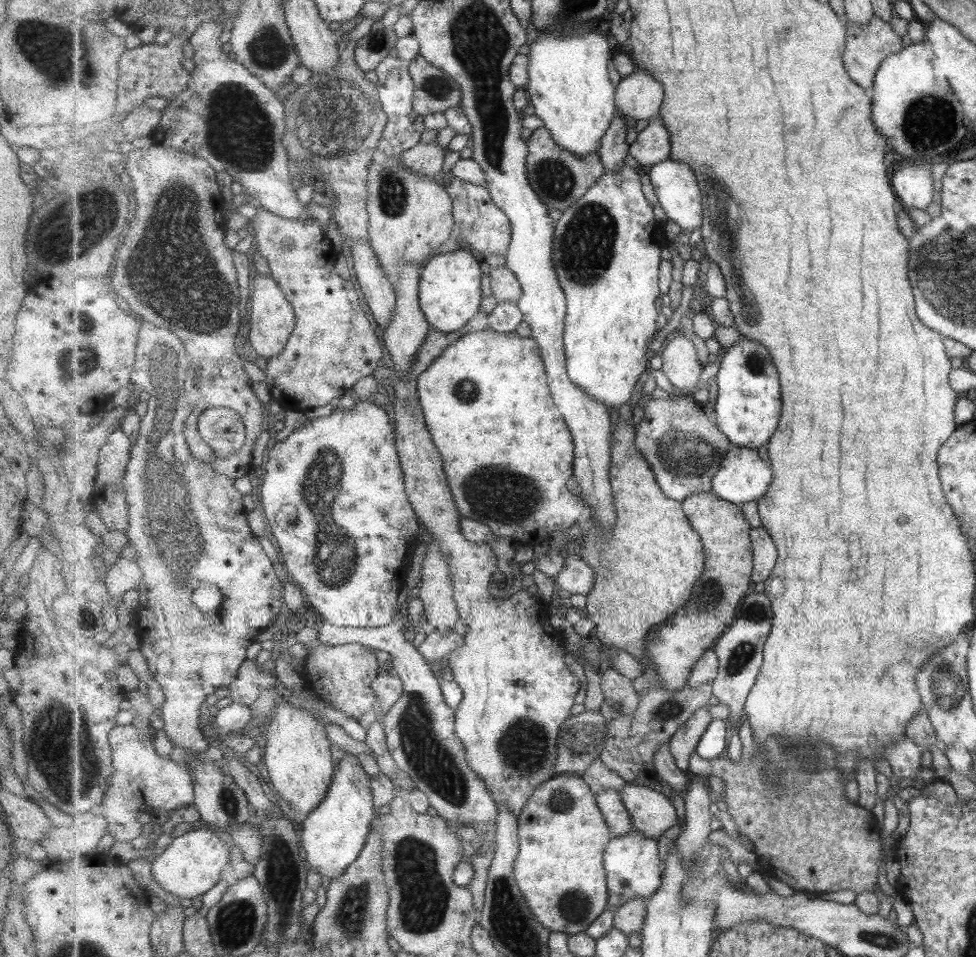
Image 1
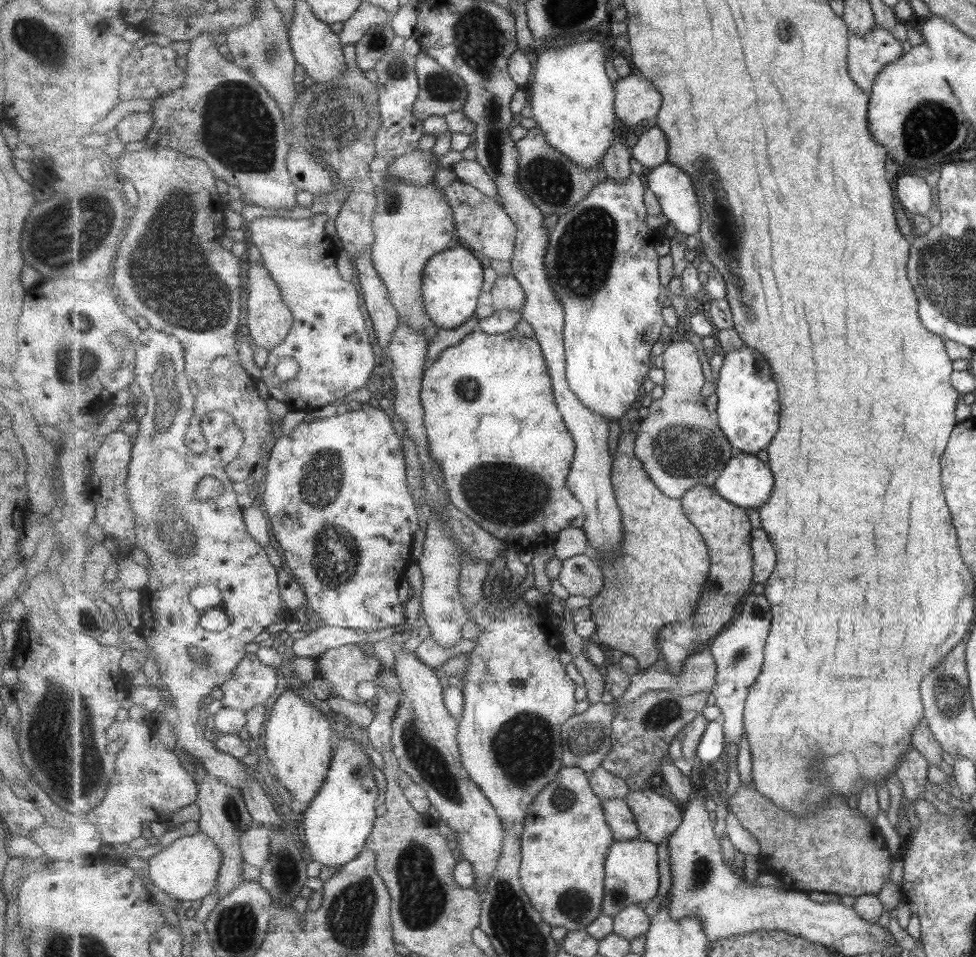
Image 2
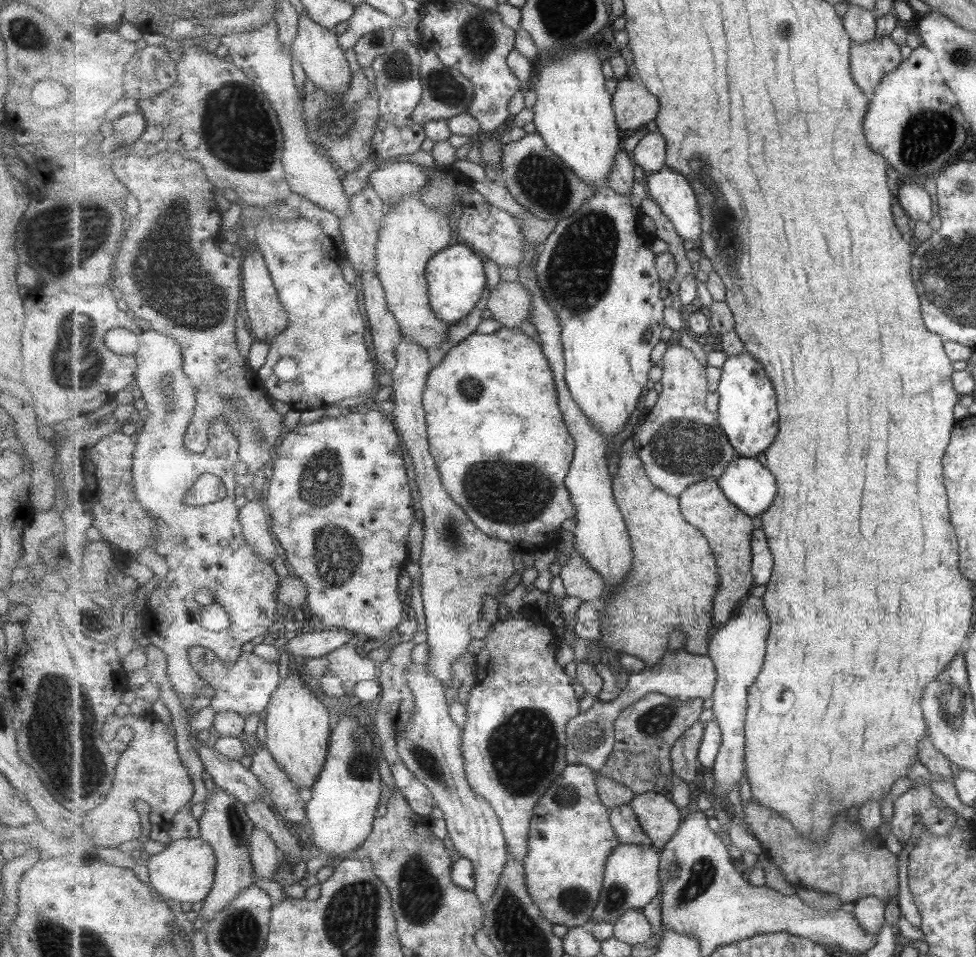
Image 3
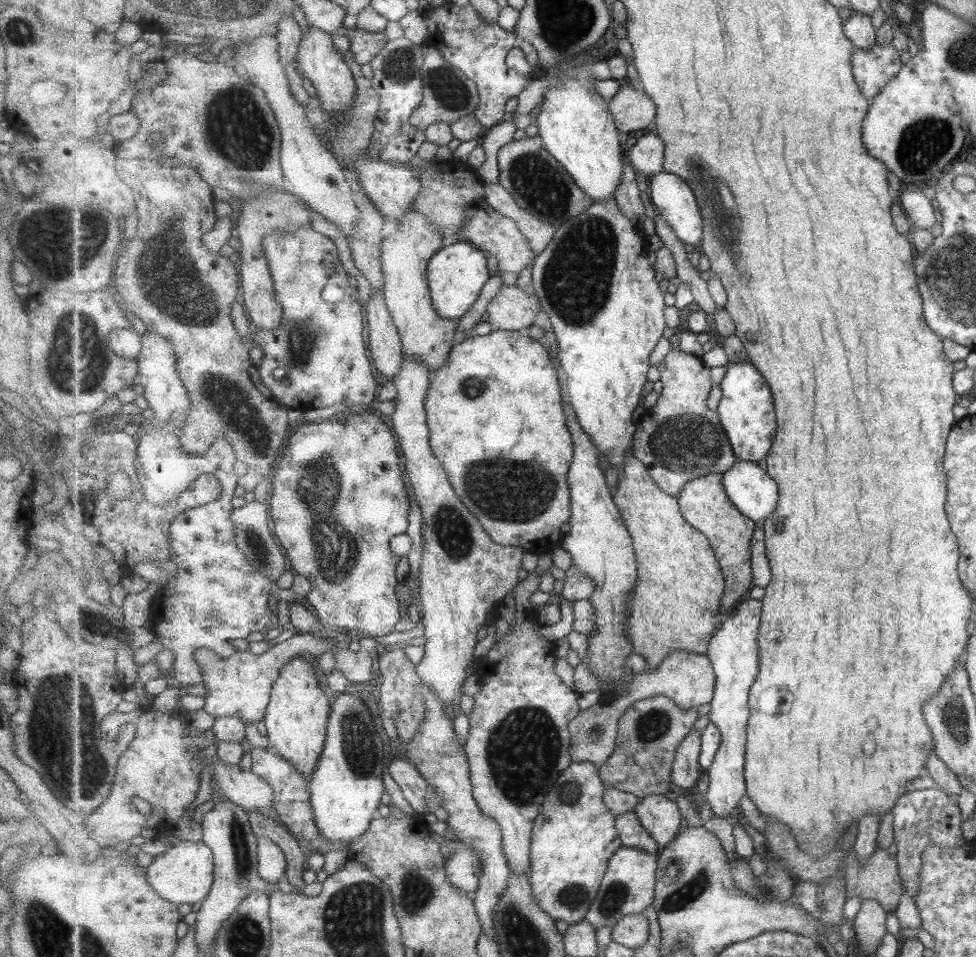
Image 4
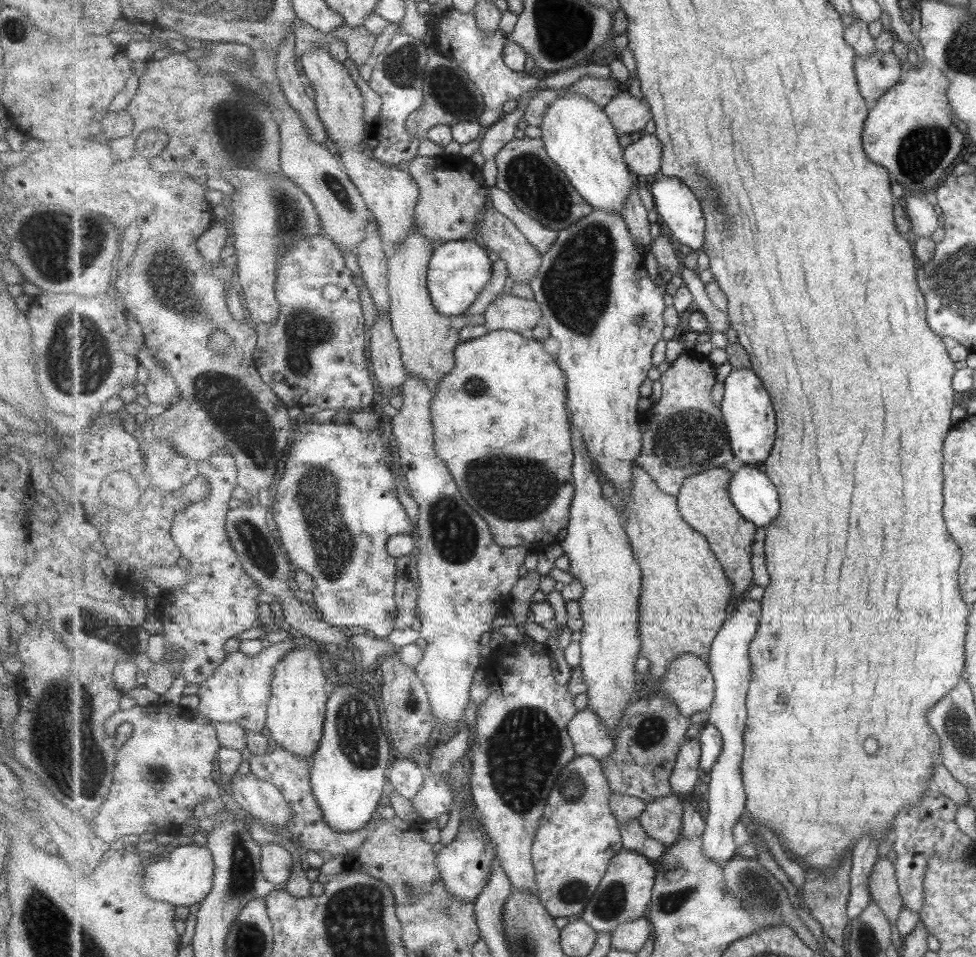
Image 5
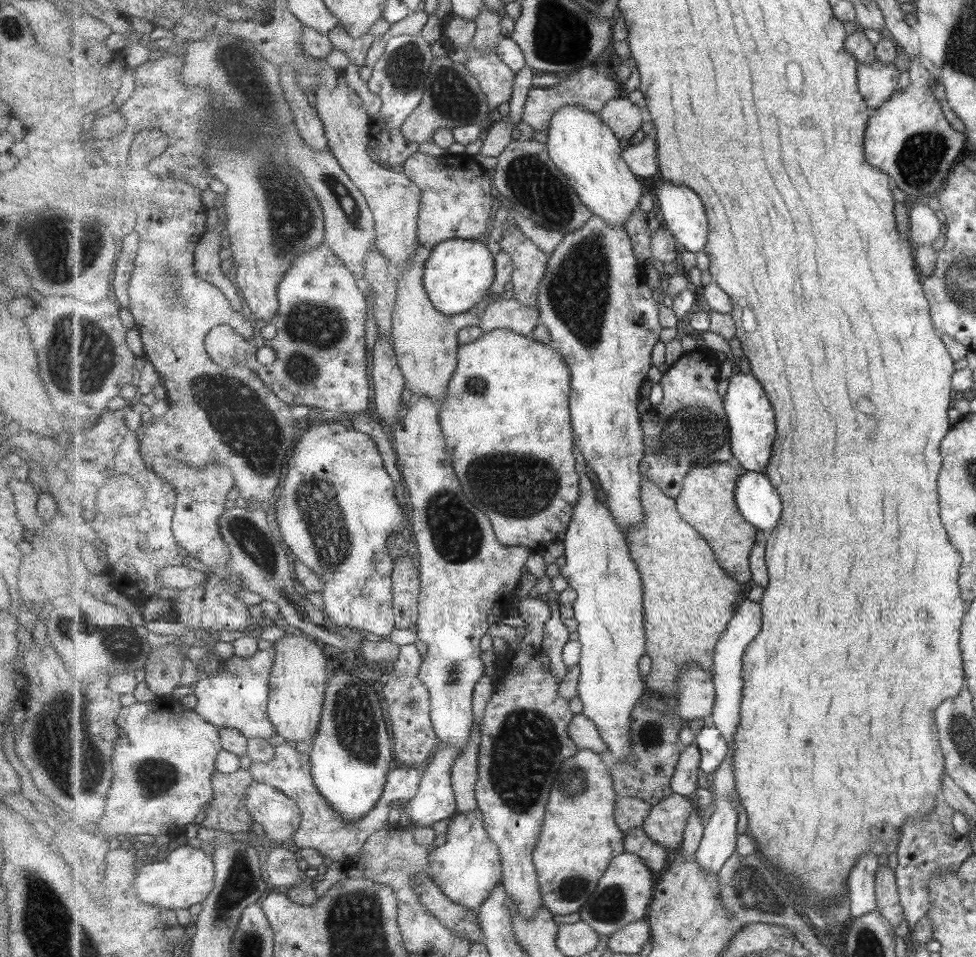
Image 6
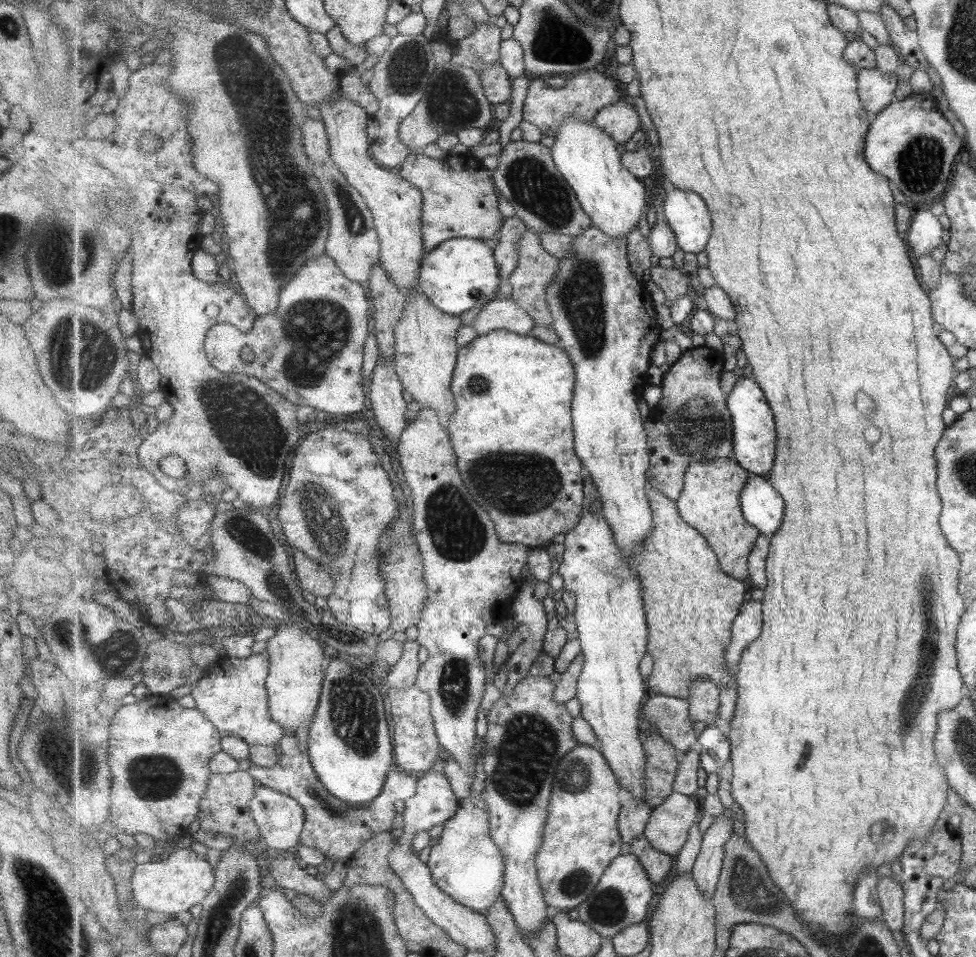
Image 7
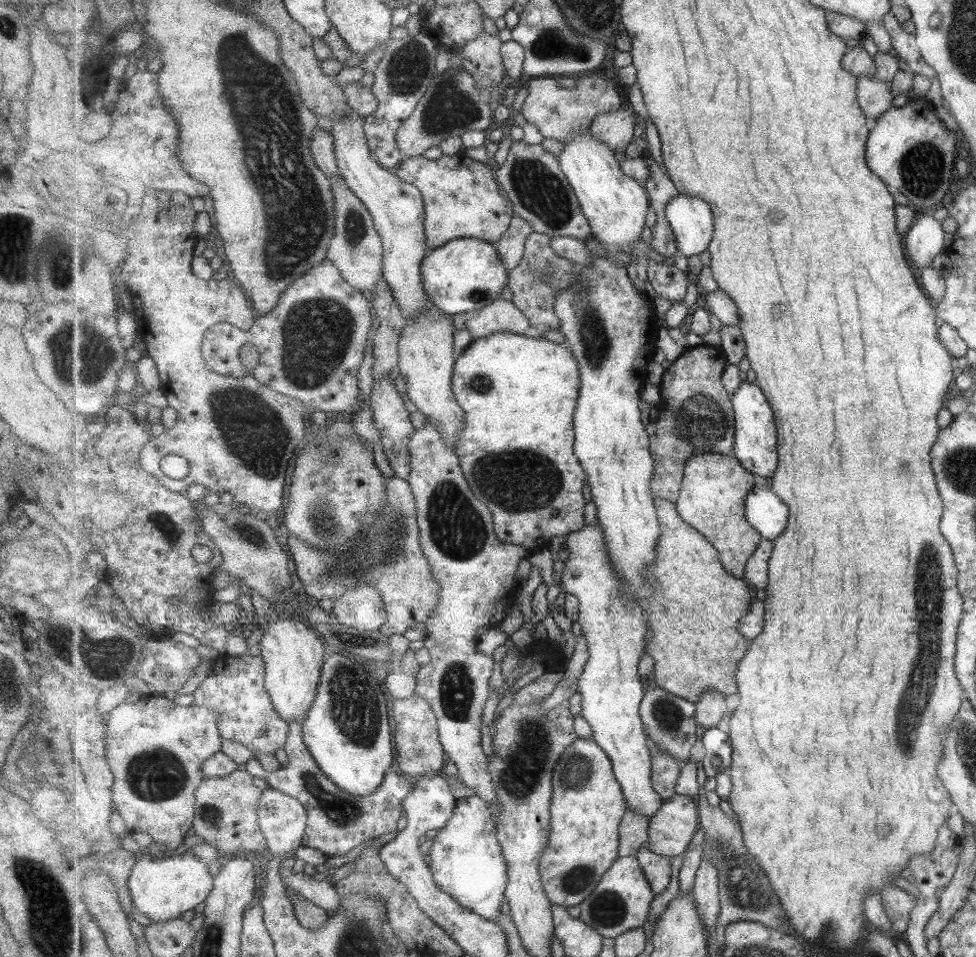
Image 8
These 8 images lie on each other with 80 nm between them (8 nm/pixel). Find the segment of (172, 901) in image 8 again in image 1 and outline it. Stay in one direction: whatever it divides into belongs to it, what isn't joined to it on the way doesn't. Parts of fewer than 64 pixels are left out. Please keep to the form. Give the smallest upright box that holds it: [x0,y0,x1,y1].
[152,828,230,899]

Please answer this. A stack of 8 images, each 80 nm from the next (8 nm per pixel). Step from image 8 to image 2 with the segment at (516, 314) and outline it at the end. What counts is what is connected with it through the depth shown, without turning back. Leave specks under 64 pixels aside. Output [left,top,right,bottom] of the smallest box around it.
[491,273,527,312]

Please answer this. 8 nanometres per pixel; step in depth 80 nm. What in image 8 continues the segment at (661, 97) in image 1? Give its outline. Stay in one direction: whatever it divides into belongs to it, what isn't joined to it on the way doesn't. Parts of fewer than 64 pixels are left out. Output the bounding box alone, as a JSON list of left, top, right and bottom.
[589,108,640,151]

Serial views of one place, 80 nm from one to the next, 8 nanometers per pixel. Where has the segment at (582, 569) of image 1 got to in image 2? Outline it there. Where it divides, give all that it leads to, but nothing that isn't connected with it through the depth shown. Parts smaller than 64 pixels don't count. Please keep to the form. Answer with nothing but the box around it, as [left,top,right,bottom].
[559,552,605,599]

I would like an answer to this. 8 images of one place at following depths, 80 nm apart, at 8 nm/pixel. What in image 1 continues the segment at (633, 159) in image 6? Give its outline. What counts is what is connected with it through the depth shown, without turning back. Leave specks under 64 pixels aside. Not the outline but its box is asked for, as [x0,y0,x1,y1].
[630,118,672,166]

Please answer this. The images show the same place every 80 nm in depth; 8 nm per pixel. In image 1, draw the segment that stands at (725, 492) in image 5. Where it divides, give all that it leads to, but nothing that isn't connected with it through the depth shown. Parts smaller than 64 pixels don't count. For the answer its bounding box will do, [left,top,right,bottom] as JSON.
[648,491,754,691]

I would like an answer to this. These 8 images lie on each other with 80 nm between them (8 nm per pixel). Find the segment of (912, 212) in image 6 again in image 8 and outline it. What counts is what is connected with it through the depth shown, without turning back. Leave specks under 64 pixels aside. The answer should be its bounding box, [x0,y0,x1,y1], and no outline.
[904,212,945,270]

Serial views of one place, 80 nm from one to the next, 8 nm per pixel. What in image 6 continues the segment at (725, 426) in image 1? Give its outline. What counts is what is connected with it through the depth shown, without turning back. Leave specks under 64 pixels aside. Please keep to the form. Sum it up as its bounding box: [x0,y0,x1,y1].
[724,372,778,472]

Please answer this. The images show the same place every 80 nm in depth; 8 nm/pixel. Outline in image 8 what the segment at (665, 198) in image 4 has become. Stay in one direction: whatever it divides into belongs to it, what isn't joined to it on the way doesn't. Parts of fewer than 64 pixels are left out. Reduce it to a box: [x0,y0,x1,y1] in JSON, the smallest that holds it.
[666,194,716,257]

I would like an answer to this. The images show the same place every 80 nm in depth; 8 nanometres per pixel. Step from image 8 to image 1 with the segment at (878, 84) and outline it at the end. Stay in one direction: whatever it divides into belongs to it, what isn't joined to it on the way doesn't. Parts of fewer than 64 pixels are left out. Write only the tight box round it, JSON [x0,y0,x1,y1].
[843,17,901,92]

